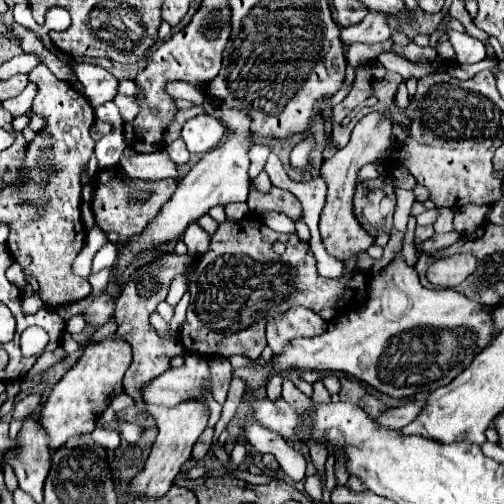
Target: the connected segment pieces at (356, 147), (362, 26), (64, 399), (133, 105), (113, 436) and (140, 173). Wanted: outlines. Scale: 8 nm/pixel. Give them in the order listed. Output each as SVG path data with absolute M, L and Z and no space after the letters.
M388 112L366 114L354 126L350 142L344 148L340 148L332 158L328 158L320 168L320 176L324 178L324 182L328 186L326 206L320 216L320 236L322 236L322 244L324 244L326 252L340 262L348 260L354 254L366 252L374 242L374 238L358 224L358 220L352 214L352 196L354 196L354 188L356 188L358 170L362 166L378 162L390 154L390 150L392 150L390 132L392 132L392 116Z
M368 14L360 24L350 26L350 28L342 28L340 32L340 40L344 44L344 48L348 48L354 42L366 42L366 44L376 44L376 42L384 42L390 38L390 28L386 24L384 14Z
M116 334L108 336L106 340L94 344L88 342L82 358L76 362L72 370L66 372L66 376L54 384L52 394L48 396L44 410L40 412L40 424L44 426L50 442L48 448L56 450L60 448L68 438L76 434L90 434L96 428L96 418L108 408L110 400L116 394L122 394L122 378L132 362L132 354L126 346L126 342L120 342Z
M118 96L118 98L114 100L114 104L120 108L120 114L122 114L122 118L124 118L126 122L132 122L132 118L136 118L136 114L140 112L140 104L138 104L138 100L132 98L132 96Z
M96 428L94 432L92 432L92 436L94 436L94 440L100 444L100 446L104 446L104 448L108 448L108 450L114 450L118 444L120 444L120 434L114 430L114 428Z
M166 148L152 154L136 154L132 158L120 158L120 166L130 178L160 180L160 178L178 178L178 166L168 156Z

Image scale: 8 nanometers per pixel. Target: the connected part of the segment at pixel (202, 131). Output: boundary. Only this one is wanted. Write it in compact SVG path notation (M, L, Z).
M200 114L198 118L190 118L184 124L182 140L186 142L186 146L192 154L204 154L218 146L224 132L226 132L226 128L220 126L220 122L216 118L212 118L210 114Z

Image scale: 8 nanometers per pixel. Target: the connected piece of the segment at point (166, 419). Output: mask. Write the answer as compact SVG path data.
M192 400L192 402L182 402L180 406L174 408L164 408L164 406L156 406L152 404L145 404L147 412L154 416L156 426L158 426L158 438L152 446L152 452L146 460L144 470L132 480L130 490L134 496L138 494L146 494L146 496L160 496L166 494L176 478L176 474L180 472L182 464L190 458L192 448L196 444L196 440L200 438L200 434L206 428L208 416L210 416L210 408L204 402Z

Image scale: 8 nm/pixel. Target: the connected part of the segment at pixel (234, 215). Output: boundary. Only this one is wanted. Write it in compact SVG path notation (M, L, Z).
M230 203L225 206L225 213L228 220L242 220L250 212L247 203Z

